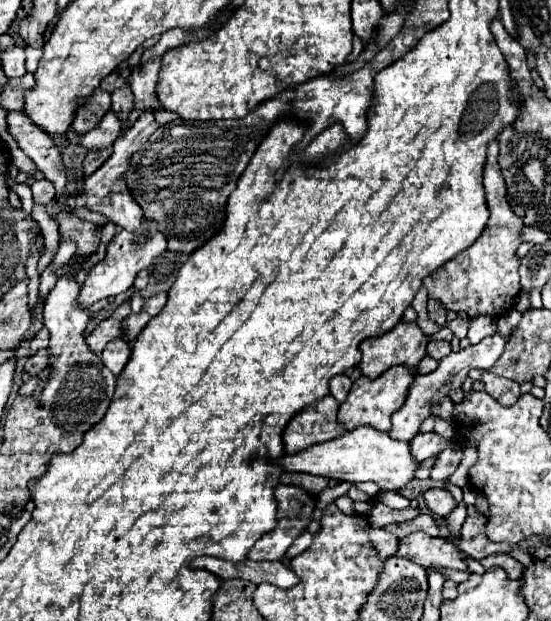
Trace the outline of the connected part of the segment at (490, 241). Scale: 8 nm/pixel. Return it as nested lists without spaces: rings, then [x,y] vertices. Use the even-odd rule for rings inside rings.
[[[498,141],[488,143],[488,159],[484,165],[484,187],[486,187],[486,203],[490,211],[490,219],[486,223],[484,233],[472,243],[466,251],[462,251],[462,259],[450,259],[442,267],[438,267],[432,275],[428,275],[422,283],[428,289],[428,297],[440,301],[446,309],[456,313],[466,313],[468,317],[478,315],[504,315],[512,309],[516,295],[520,293],[520,277],[518,267],[520,259],[516,257],[516,249],[520,241],[522,219],[510,209],[506,201],[506,187],[498,167]]]

